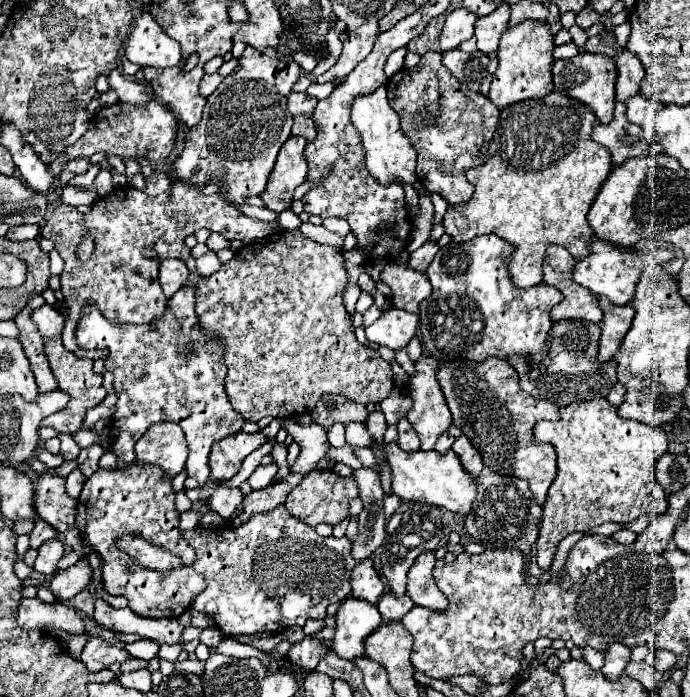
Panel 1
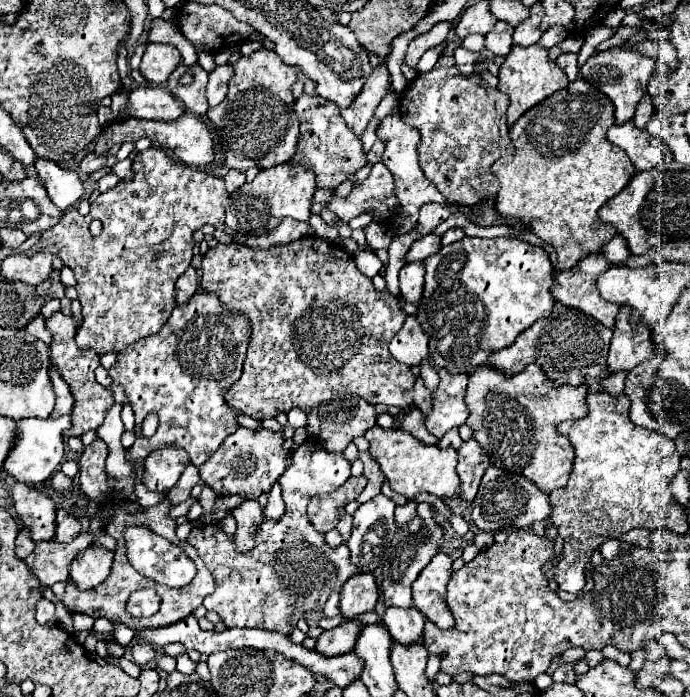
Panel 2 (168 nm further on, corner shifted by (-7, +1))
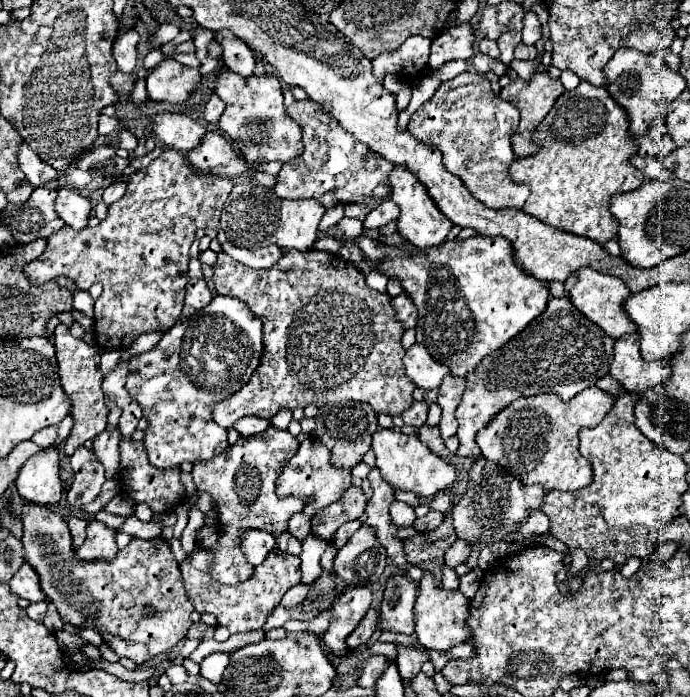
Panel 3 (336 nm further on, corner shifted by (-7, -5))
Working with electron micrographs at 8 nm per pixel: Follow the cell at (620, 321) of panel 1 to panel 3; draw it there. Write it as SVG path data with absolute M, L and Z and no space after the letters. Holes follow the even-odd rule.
M625 334L615 342L613 364L609 374L631 394L641 394L647 388L667 380L671 366L665 360L645 362L639 354L639 334Z

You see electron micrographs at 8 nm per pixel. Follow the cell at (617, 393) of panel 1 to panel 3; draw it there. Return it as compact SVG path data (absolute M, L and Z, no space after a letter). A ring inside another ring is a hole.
M603 376L601 380L597 380L597 386L601 388L601 390L605 390L605 392L609 392L609 394L621 394L621 392L625 392L625 390L621 390L621 386L611 378L611 376Z

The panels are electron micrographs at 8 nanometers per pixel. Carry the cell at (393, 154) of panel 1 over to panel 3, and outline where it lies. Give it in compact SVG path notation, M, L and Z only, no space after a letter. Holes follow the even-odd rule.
M395 166L393 174L389 178L391 178L391 188L393 188L391 200L401 208L401 216L397 220L399 222L397 224L399 234L407 242L411 242L413 246L419 246L419 248L429 248L429 246L437 246L437 244L445 242L445 238L447 238L449 230L453 228L453 224L449 222L449 218L445 218L441 212L437 212L437 208L433 206L429 194L425 194L425 186L421 186L417 182L417 178L401 166Z

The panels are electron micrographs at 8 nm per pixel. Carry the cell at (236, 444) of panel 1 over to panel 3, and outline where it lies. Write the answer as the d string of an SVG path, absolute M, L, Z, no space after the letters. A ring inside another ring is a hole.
M269 426L263 434L257 436L249 436L249 438L241 438L239 442L235 442L233 446L229 446L223 454L205 460L205 462L195 462L193 466L193 482L197 486L197 490L209 492L213 496L215 502L215 510L219 514L219 540L217 544L209 546L209 550L213 552L213 560L209 566L209 574L215 582L219 584L227 584L227 586L237 586L245 580L249 580L253 576L253 566L247 562L243 550L239 550L241 546L241 536L245 534L245 530L267 530L273 536L279 536L283 532L287 532L287 522L293 514L303 512L303 502L301 500L289 500L289 498L279 498L275 494L275 480L279 478L283 466L287 460L291 460L295 456L295 452L299 450L299 440L295 436L291 436L287 430L277 430L273 426Z

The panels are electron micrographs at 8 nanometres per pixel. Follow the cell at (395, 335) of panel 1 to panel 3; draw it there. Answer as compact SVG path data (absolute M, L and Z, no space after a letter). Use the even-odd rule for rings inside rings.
M413 344L405 352L403 362L405 362L407 376L423 390L439 388L441 380L449 374L449 366L439 364L433 356L429 356L425 346L421 346L421 344Z

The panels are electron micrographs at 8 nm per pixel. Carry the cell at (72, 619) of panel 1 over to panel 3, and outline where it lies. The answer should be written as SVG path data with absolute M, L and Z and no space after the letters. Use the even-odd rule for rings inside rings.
M45 600L27 606L27 616L29 616L31 620L43 620L43 618L45 618L45 612L47 612L47 602L45 602Z

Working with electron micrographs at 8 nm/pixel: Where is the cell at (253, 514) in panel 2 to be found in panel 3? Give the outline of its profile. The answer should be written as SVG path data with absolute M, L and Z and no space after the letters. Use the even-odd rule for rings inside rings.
M247 530L241 542L241 550L247 556L247 562L253 566L259 566L261 562L265 562L265 558L273 552L275 546L275 538L273 534L261 532L261 530Z

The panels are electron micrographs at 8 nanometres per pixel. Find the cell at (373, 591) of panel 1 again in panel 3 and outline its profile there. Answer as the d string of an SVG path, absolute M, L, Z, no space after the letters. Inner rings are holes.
M347 588L335 602L331 610L331 622L327 632L323 634L323 644L329 650L329 656L347 656L351 648L345 644L345 638L357 628L361 618L367 614L371 606L371 590Z

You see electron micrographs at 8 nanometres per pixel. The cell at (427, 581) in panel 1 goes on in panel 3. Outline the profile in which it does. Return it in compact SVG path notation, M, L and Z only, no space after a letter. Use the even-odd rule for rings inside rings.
M423 574L415 602L415 634L421 646L433 650L451 650L453 646L467 642L471 638L467 616L469 616L469 600L461 592L451 592L443 588L437 590L433 578L429 578L429 574Z

